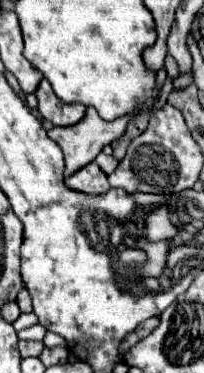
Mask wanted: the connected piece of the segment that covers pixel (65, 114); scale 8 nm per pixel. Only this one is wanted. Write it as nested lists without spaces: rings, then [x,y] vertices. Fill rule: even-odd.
[[[42,80],[38,90],[36,90],[36,98],[38,98],[38,112],[42,114],[44,120],[52,122],[54,126],[72,126],[78,120],[82,120],[86,106],[74,102],[74,104],[66,104],[62,102],[54,90],[50,88],[48,80]]]

